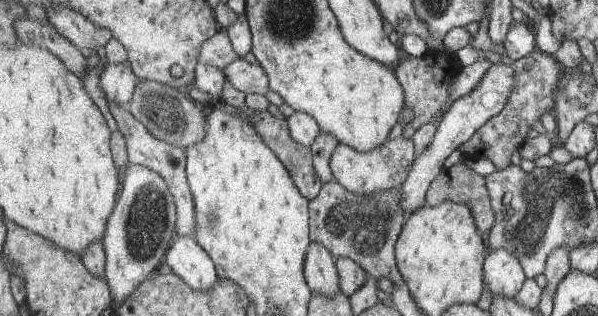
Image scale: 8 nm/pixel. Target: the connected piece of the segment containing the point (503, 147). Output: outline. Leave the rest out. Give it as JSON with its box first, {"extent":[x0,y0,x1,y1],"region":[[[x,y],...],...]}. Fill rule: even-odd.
{"extent":[458,48,565,171],"region":[[[539,48],[523,59],[514,60],[513,65],[517,68],[516,86],[507,107],[499,115],[487,120],[487,123],[458,149],[469,160],[489,159],[497,171],[511,166],[509,159],[515,151],[519,152],[529,139],[533,125],[539,123],[545,113],[554,113],[556,93],[565,71],[554,55],[542,52]]]}

